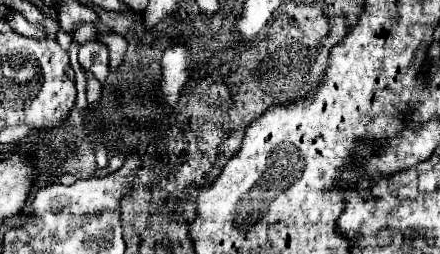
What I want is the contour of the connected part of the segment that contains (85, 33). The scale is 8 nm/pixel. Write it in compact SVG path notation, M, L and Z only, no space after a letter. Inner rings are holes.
M92 23L78 25L72 33L72 39L76 43L88 43L88 41L98 41L98 29Z

